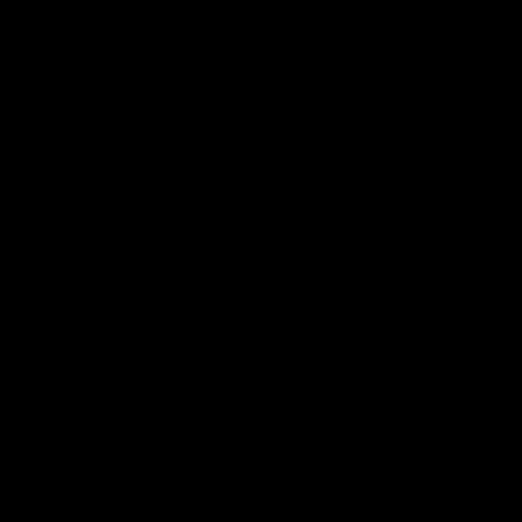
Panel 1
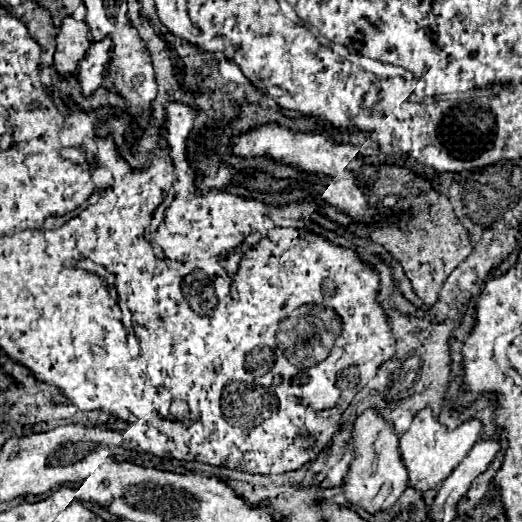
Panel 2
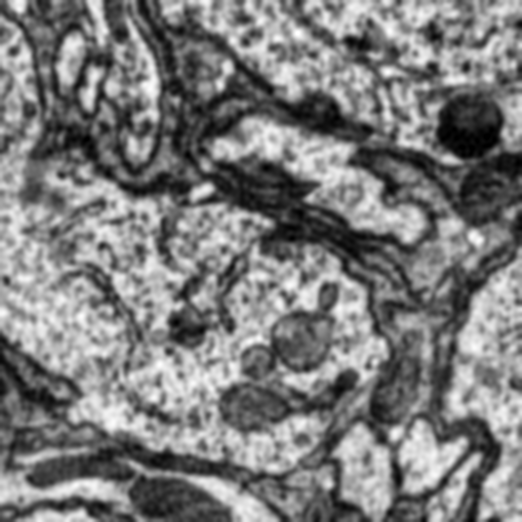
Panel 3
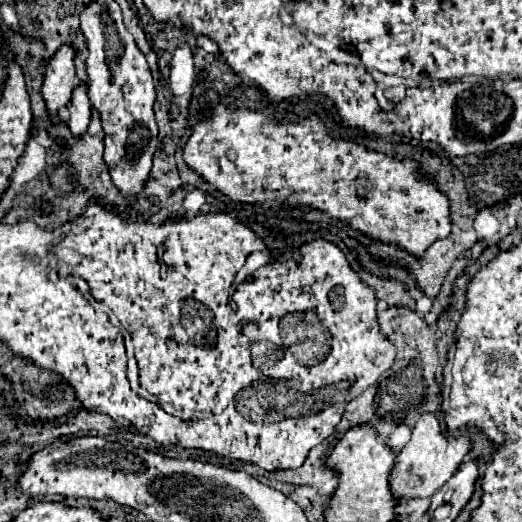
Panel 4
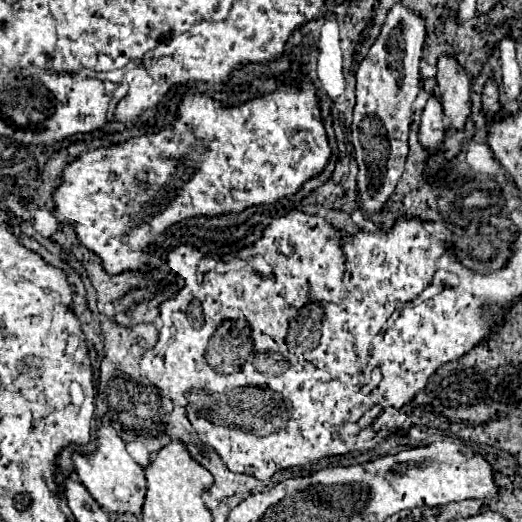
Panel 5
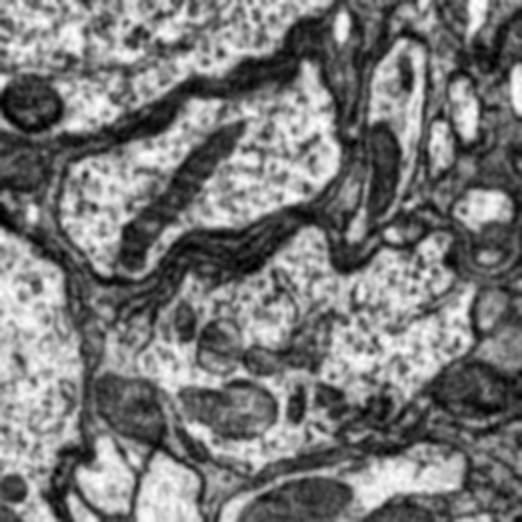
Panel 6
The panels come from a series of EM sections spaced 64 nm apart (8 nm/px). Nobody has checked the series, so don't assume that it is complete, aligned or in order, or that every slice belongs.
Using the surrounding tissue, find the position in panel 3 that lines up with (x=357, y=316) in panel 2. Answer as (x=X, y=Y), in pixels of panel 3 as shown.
(x=356, y=314)

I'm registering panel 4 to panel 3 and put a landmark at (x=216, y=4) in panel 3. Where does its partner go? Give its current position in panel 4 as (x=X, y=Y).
(x=207, y=12)

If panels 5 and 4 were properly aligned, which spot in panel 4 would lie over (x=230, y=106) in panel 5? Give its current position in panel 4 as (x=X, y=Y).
(x=280, y=111)

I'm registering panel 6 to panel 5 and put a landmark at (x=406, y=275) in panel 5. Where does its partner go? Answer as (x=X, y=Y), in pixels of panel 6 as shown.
(x=417, y=280)

